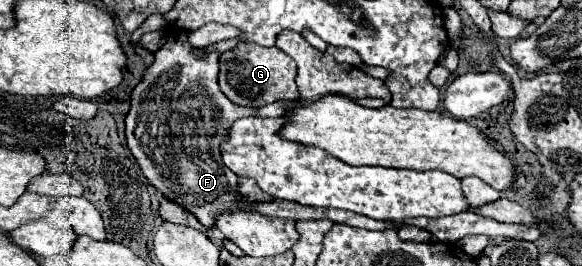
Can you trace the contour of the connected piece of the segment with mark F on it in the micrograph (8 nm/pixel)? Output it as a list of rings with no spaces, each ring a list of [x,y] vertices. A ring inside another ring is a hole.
[[[171,32],[167,42],[155,52],[155,62],[147,68],[143,74],[143,80],[135,86],[131,92],[131,108],[125,118],[125,136],[127,136],[127,146],[135,160],[141,166],[141,172],[145,178],[161,190],[169,200],[187,206],[189,212],[197,216],[197,220],[205,228],[213,228],[217,216],[225,210],[237,210],[239,204],[249,206],[241,192],[237,190],[239,178],[235,172],[225,168],[219,152],[219,144],[227,138],[229,126],[243,116],[261,116],[261,118],[271,118],[271,116],[281,116],[283,106],[279,104],[269,104],[265,108],[241,108],[239,104],[233,104],[225,94],[219,90],[217,84],[217,74],[219,74],[219,54],[203,54],[199,56],[193,46],[187,44],[187,32]]]

